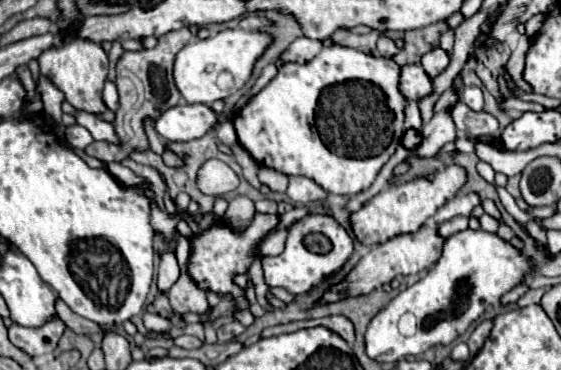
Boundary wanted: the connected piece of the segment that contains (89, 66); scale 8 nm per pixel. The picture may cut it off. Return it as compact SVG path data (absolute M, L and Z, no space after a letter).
M65 39L65 45L47 49L37 61L41 75L51 79L51 83L65 95L65 101L69 101L77 111L93 113L109 123L113 121L113 111L109 111L101 99L103 83L107 79L107 53L101 49L101 45L85 39Z

